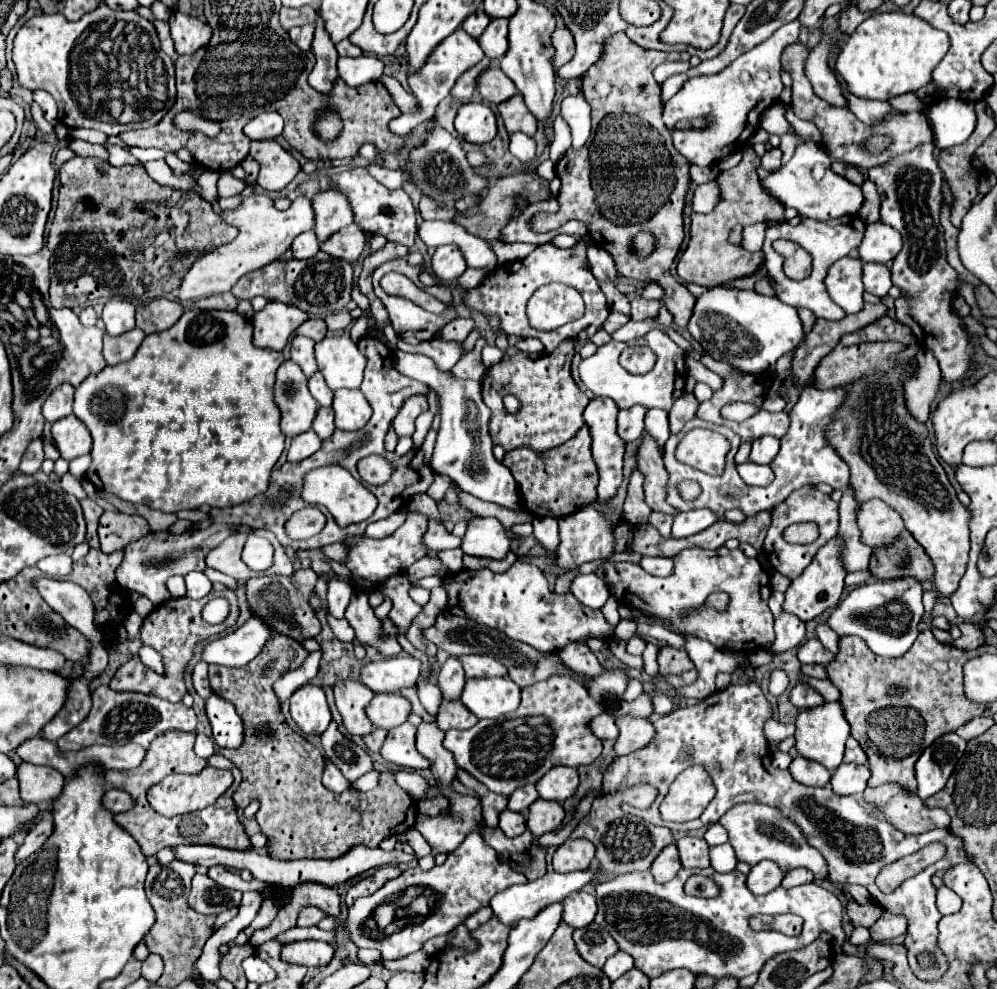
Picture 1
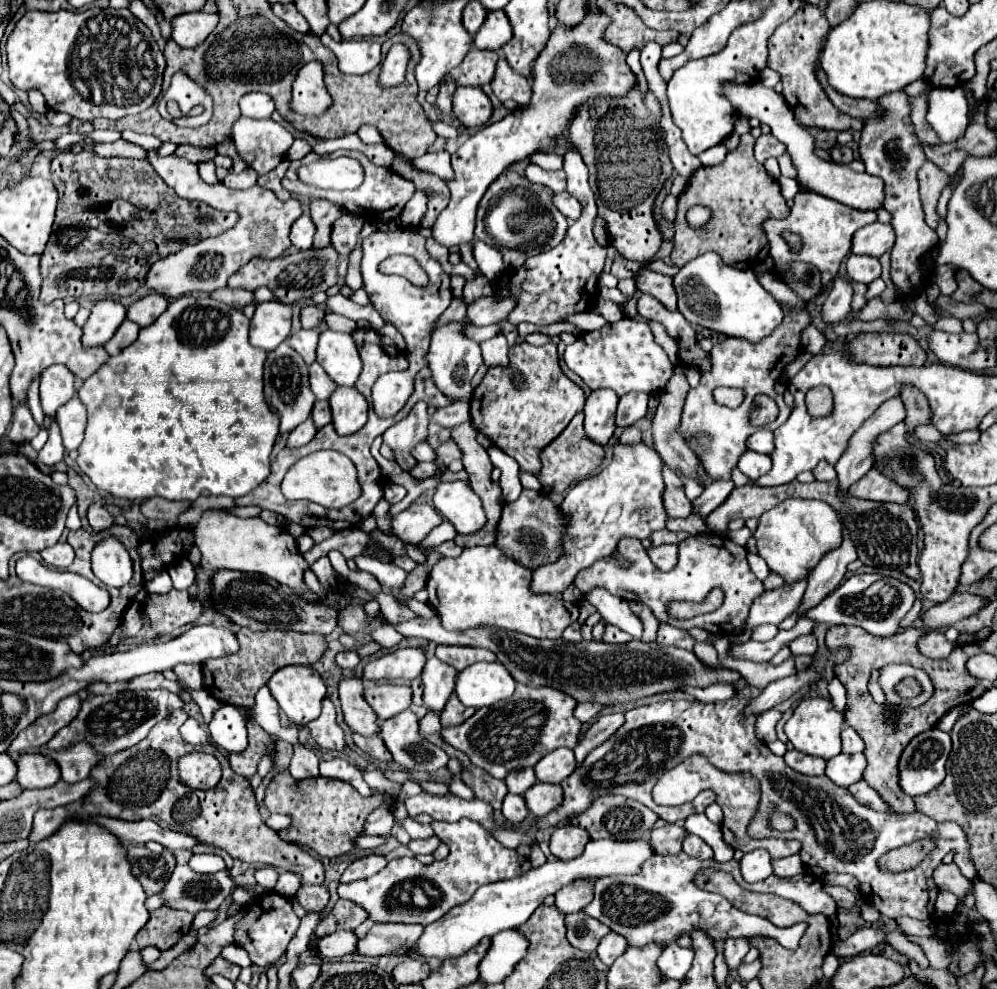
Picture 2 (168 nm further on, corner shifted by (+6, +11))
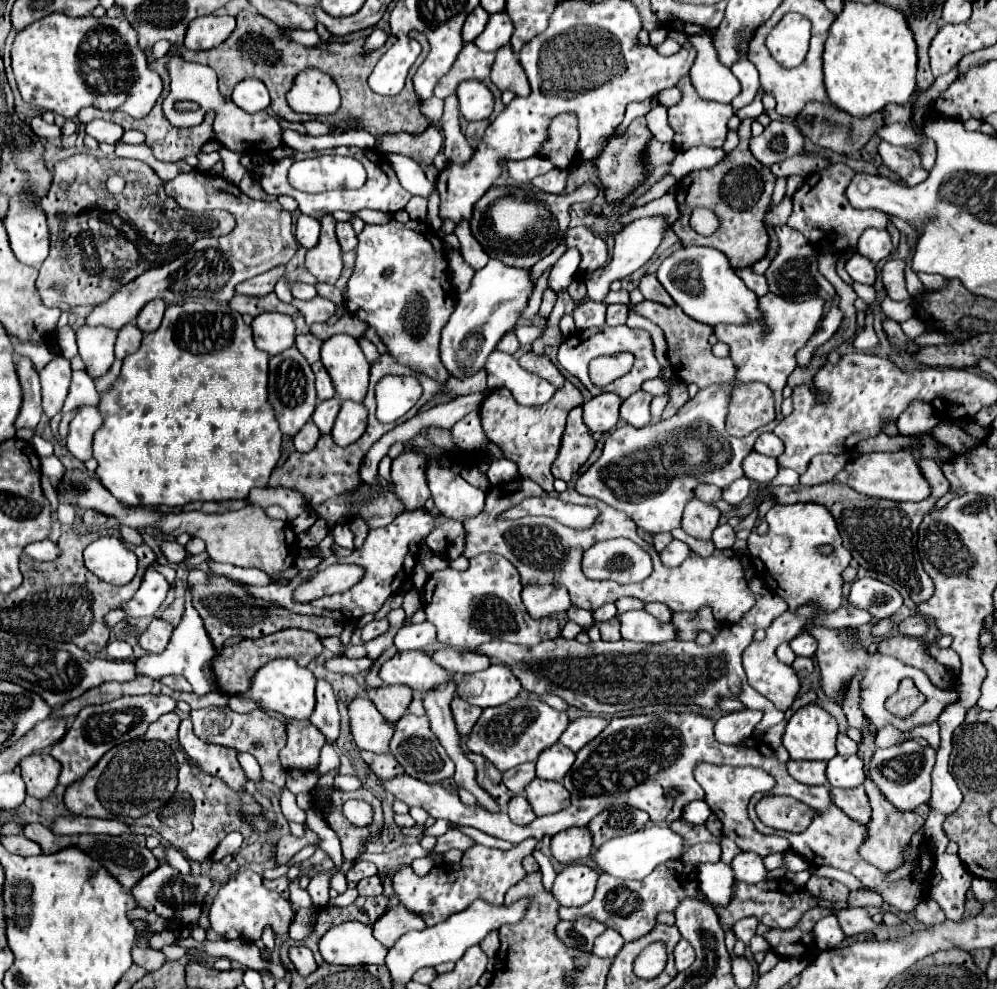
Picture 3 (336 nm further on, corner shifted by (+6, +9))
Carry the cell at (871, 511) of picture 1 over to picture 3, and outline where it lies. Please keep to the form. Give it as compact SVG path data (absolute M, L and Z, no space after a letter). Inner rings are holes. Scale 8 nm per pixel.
M897 450L897 452L875 452L875 454L863 454L859 458L853 458L847 462L847 466L835 476L839 484L847 484L859 494L873 496L873 498L885 498L885 500L907 500L907 502L921 502L931 494L929 482L923 478L913 454L909 450Z

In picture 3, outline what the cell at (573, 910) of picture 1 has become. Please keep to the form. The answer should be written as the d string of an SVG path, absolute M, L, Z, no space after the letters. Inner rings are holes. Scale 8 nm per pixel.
M585 864L565 866L551 888L551 894L561 906L583 906L593 898L599 872Z

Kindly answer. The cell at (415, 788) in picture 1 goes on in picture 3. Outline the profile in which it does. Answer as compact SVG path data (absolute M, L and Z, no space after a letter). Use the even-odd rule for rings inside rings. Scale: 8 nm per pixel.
M340 775L334 778L334 788L341 789L342 791L355 791L362 787L361 781L354 775Z

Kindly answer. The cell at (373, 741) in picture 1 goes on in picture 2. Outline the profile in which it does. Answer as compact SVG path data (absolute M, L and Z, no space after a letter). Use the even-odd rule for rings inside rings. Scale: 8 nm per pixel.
M355 734L353 740L355 740L355 744L363 752L371 754L375 760L381 760L381 762L389 762L391 760L389 750L385 748L385 744L383 744L383 740L379 736L361 736L361 734Z

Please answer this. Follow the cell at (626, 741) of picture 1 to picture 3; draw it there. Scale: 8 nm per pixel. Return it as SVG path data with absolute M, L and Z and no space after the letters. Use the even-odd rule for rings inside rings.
M581 716L581 718L575 718L573 722L569 722L567 730L561 734L559 742L565 744L567 748L571 748L573 752L577 752L587 742L591 742L607 724L609 724L609 720L605 720L601 716Z

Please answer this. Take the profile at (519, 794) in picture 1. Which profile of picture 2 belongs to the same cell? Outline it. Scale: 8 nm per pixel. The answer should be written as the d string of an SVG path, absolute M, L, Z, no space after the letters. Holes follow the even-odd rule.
M523 768L523 770L511 772L505 778L505 784L507 784L507 788L509 788L511 794L525 794L535 782L537 782L537 778L535 778L533 768Z

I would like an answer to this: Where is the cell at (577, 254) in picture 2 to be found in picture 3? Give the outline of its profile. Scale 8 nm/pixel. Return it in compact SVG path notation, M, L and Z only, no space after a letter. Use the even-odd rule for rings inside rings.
M585 226L569 228L565 234L567 246L577 246L581 252L581 264L577 270L577 278L587 278L593 270L605 264L607 260L607 244L599 236L595 236Z

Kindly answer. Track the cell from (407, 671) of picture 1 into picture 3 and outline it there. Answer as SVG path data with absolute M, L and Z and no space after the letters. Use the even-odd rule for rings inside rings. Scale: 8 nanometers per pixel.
M423 650L397 652L381 666L379 676L385 684L405 684L417 692L429 692L455 680L451 672L435 664Z

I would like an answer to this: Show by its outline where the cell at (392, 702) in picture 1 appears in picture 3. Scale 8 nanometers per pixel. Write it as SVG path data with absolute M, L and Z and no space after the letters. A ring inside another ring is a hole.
M381 686L367 690L367 696L377 706L377 710L395 724L397 718L407 714L407 708L413 700L413 690L409 690L409 686Z

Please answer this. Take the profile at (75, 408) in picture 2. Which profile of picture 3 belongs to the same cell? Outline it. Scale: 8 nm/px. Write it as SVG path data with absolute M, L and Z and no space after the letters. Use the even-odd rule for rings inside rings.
M83 406L77 416L71 420L69 426L69 436L67 436L67 450L83 460L91 458L91 442L93 442L93 434L97 432L97 428L103 424L101 412L95 406Z

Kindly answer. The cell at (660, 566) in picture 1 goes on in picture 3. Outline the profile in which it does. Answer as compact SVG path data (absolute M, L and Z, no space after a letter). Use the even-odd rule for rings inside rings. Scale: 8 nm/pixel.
M673 540L663 552L661 552L661 560L665 562L665 566L673 568L673 566L679 566L685 558L691 556L691 548L681 542L681 540Z

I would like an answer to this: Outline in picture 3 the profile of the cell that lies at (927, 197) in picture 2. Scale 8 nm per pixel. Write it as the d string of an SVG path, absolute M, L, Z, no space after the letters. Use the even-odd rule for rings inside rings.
M881 140L879 156L885 166L889 166L897 176L901 176L909 186L917 186L927 178L927 172L921 168L921 158L915 150L895 148L893 144Z

